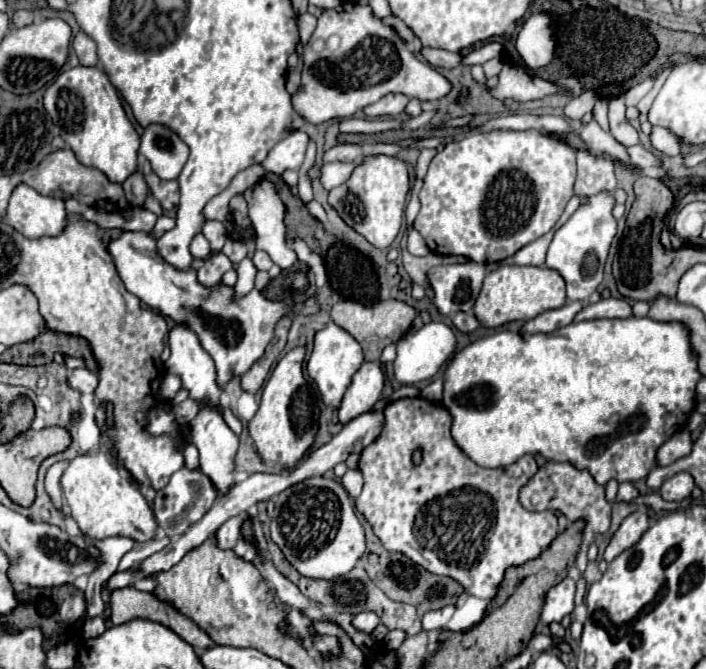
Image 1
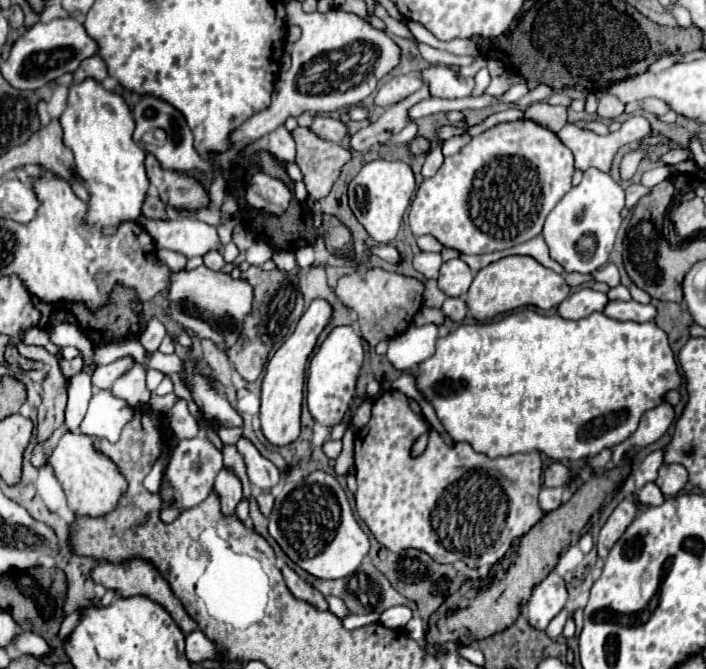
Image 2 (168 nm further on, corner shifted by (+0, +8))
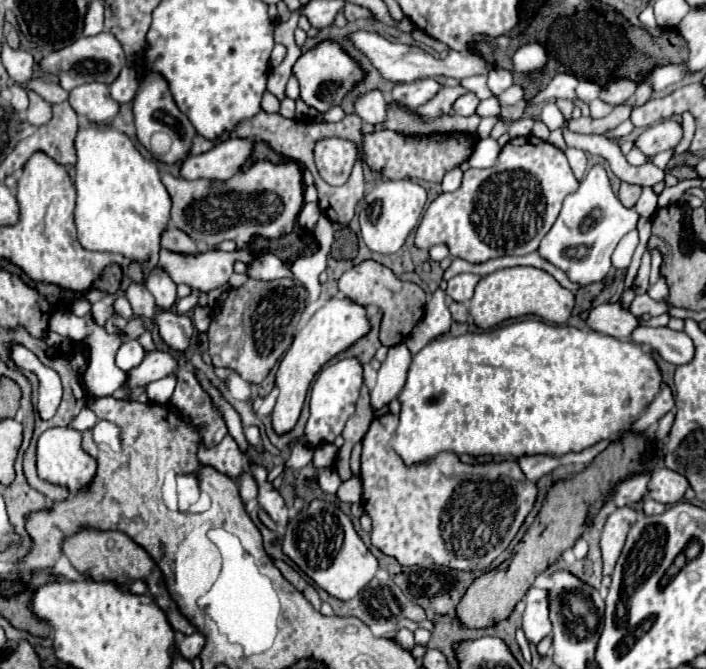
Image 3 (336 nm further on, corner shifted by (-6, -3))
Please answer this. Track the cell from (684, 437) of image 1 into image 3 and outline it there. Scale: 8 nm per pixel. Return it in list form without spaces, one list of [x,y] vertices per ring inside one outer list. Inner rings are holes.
[[[633,475],[633,477],[625,479],[623,483],[617,485],[611,499],[617,503],[617,507],[625,507],[625,505],[641,501],[647,495],[649,479],[651,479],[651,475]]]

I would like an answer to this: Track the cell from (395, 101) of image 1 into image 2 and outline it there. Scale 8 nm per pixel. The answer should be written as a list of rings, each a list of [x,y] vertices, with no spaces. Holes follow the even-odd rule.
[[[415,74],[395,76],[395,78],[387,80],[379,88],[379,92],[375,96],[375,104],[387,108],[389,104],[397,104],[397,100],[403,100],[405,96],[411,96],[421,86],[423,86],[423,78],[421,76],[415,76]]]

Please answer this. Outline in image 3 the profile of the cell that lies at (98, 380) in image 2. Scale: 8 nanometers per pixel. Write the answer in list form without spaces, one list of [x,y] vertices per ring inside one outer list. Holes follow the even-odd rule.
[[[167,351],[149,353],[147,359],[143,359],[143,363],[139,363],[139,367],[133,367],[131,371],[127,371],[123,389],[145,387],[153,381],[159,381],[159,379],[171,375],[173,371],[177,371],[177,363],[173,361],[173,357]]]

